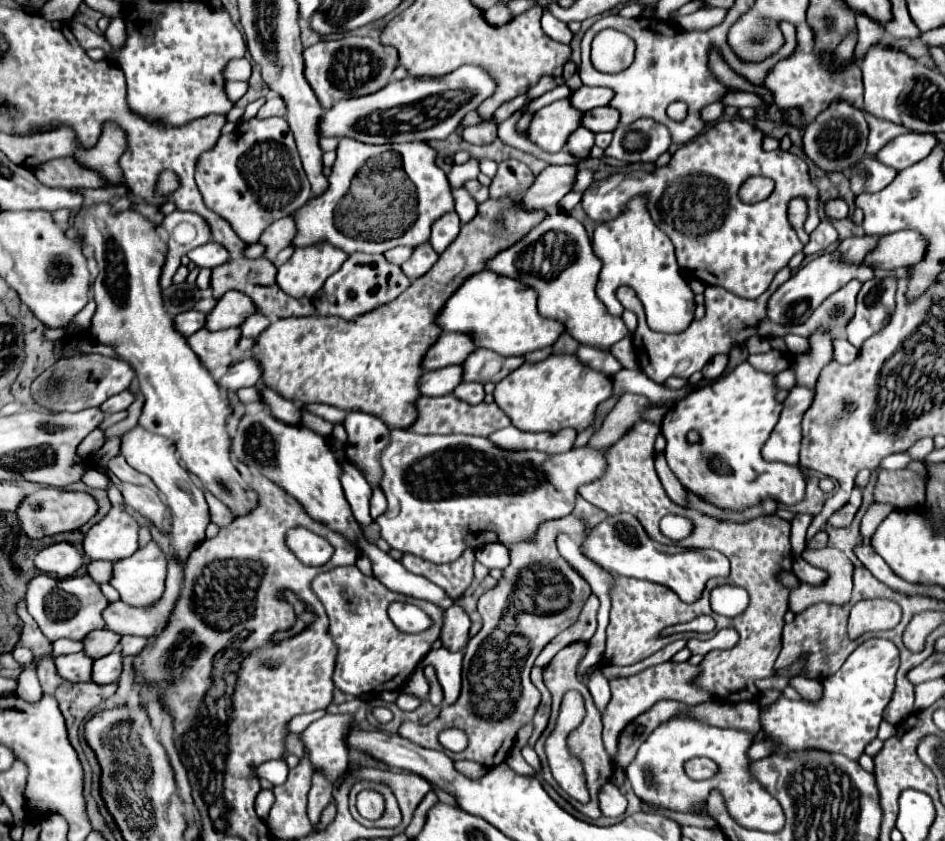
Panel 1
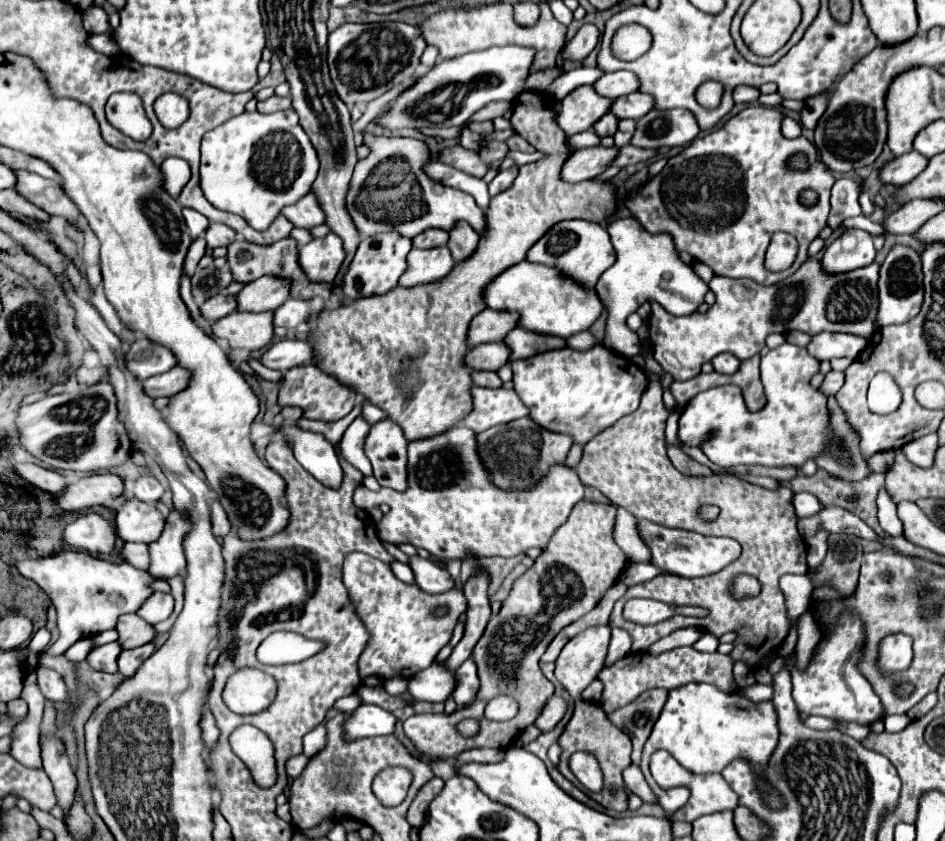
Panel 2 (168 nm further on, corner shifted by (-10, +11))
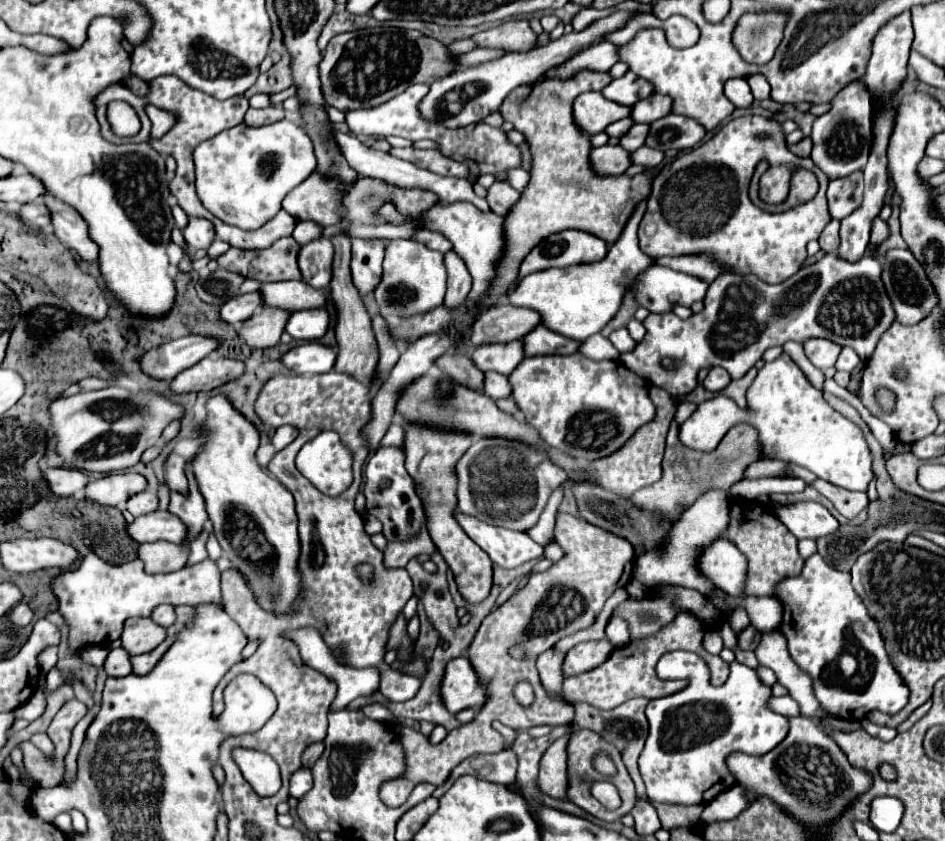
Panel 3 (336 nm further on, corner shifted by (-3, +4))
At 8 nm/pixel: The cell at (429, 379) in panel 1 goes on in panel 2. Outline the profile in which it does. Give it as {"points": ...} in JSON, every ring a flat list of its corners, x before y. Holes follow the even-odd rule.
{"points":[[484,343,472,347,466,357,470,369,486,369,486,371,498,371,502,365,510,361,508,347,504,347,504,343]]}

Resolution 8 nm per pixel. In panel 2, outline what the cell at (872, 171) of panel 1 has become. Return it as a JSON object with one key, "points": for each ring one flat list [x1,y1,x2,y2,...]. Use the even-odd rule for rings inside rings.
{"points":[[910,151,906,155,896,157,890,163,886,163,880,171,880,177,882,177,882,181,892,183,892,185,906,185,916,175,920,175,920,171,924,171,926,165,928,165,928,157,920,155,918,151]]}

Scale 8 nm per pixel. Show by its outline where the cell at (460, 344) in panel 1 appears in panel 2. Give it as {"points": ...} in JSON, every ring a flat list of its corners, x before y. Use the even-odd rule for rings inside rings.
{"points":[[484,309,470,323,468,347,504,341,504,335,508,335,508,331,512,331,512,329,516,329,516,315,512,315,512,311,488,311,488,309]]}

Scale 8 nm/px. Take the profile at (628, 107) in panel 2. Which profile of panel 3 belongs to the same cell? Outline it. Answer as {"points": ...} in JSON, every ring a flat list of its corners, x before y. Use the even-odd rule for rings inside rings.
{"points":[[653,94,645,100,639,100,631,108,633,122,643,122,643,124,649,124,657,118,663,118,665,114,669,114,669,98,665,98,661,94]]}

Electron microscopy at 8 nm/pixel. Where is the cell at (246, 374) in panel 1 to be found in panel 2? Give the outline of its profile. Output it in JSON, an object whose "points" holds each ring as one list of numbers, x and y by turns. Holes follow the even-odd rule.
{"points":[[282,339,276,341,260,359,266,367,288,371,296,365,312,363,314,361,314,347,308,341,298,339]]}

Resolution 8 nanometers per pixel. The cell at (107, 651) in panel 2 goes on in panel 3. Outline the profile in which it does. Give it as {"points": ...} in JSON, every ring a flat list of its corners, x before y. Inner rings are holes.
{"points":[[115,648,109,652,105,664,103,664,107,676,127,676,129,670,129,654,125,654,123,648]]}

